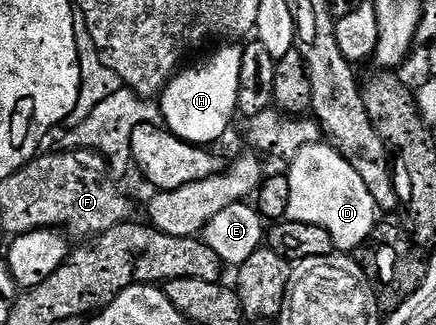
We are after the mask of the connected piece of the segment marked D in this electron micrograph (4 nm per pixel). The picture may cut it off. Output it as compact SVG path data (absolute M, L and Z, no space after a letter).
M327 141L310 143L297 153L297 157L289 160L289 169L286 168L285 174L289 181L289 209L287 210L287 219L292 223L308 223L309 225L321 225L330 233L331 240L336 248L343 253L351 253L363 246L363 242L371 236L371 231L377 225L377 208L373 201L373 193L365 189L365 181L349 165L345 157L334 145Z

